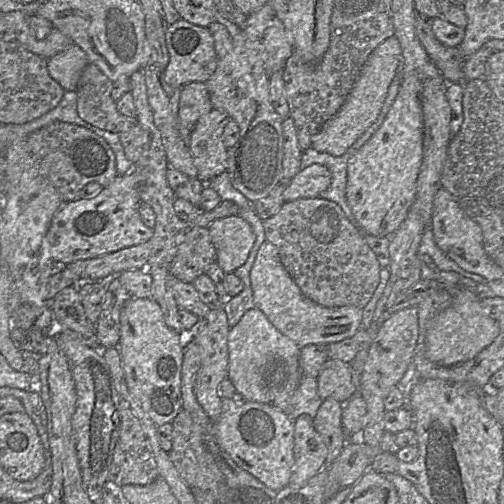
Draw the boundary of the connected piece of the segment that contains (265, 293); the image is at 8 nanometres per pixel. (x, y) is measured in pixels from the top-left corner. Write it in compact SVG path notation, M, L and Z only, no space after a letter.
M265 241L259 248L251 272L251 287L255 308L261 310L268 320L300 348L308 345L329 345L352 338L362 328L363 309L356 306L324 307L306 297L284 268L277 247Z

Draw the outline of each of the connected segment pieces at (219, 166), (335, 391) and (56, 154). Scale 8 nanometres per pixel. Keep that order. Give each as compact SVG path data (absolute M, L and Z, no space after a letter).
M213 108L191 128L188 147L198 170L197 178L207 184L227 169L224 128L232 120L227 113Z
M329 359L317 377L318 394L322 400L331 398L345 404L357 393L349 363Z
M57 121L31 133L26 144L39 172L47 177L64 202L81 199L79 193L91 182L105 187L119 175L111 147L102 137L83 126Z

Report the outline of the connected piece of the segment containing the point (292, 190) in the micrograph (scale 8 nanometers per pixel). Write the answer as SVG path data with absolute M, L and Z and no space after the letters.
M312 164L298 172L284 190L284 201L304 198L318 198L331 184L331 173L328 168Z

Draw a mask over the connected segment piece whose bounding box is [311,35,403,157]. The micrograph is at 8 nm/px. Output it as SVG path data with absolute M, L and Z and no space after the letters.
M393 35L379 44L367 58L344 104L313 137L311 148L336 157L347 153L376 121L394 77L401 76L402 70L401 46L399 40Z

